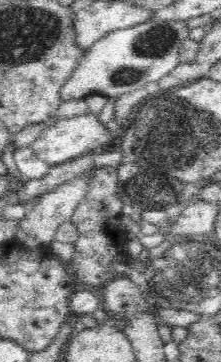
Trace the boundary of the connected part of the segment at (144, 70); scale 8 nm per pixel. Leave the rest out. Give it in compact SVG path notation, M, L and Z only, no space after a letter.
M149 19L135 27L104 35L83 54L83 59L74 67L72 76L61 86L59 99L65 103L73 99L85 99L89 95L116 98L161 79L180 63L178 57L181 43L189 37L189 30L183 22Z

